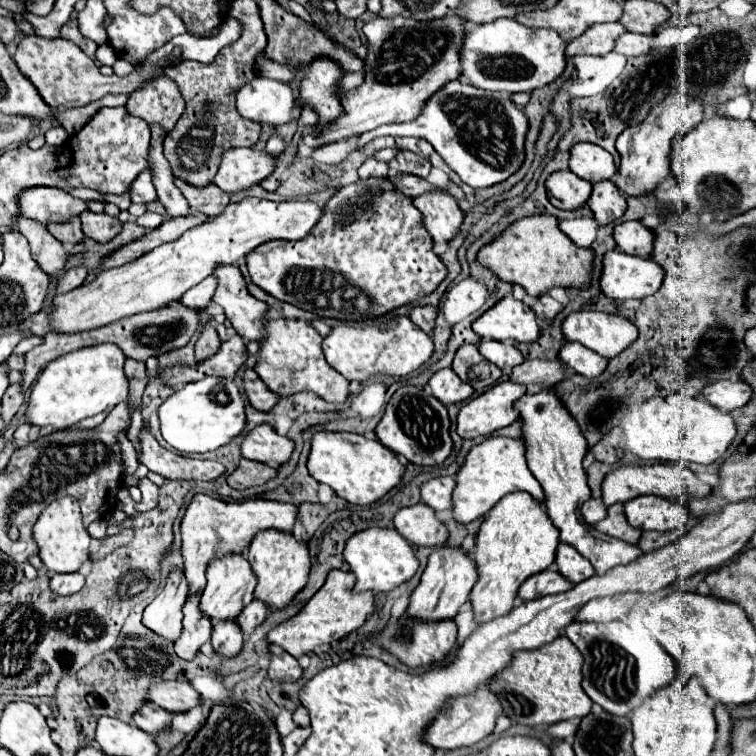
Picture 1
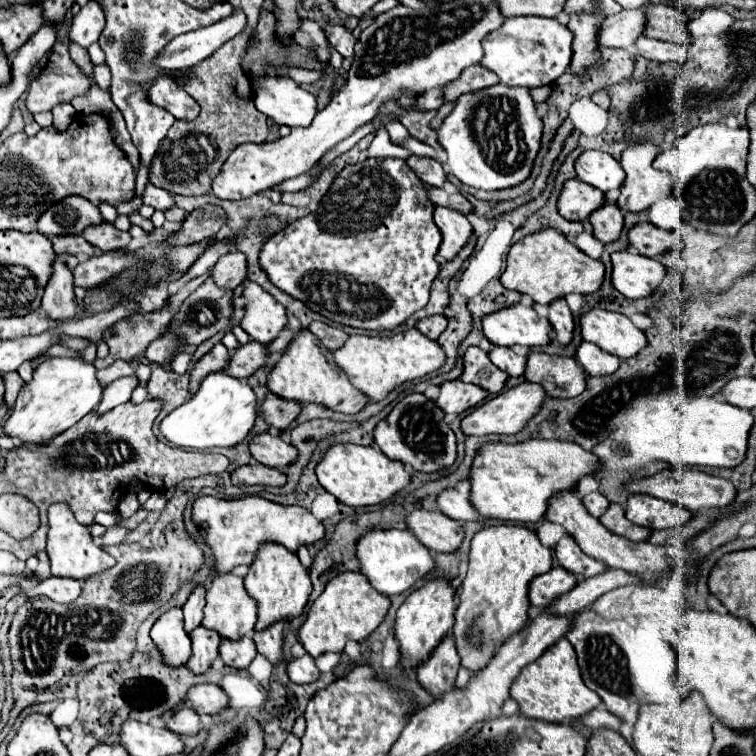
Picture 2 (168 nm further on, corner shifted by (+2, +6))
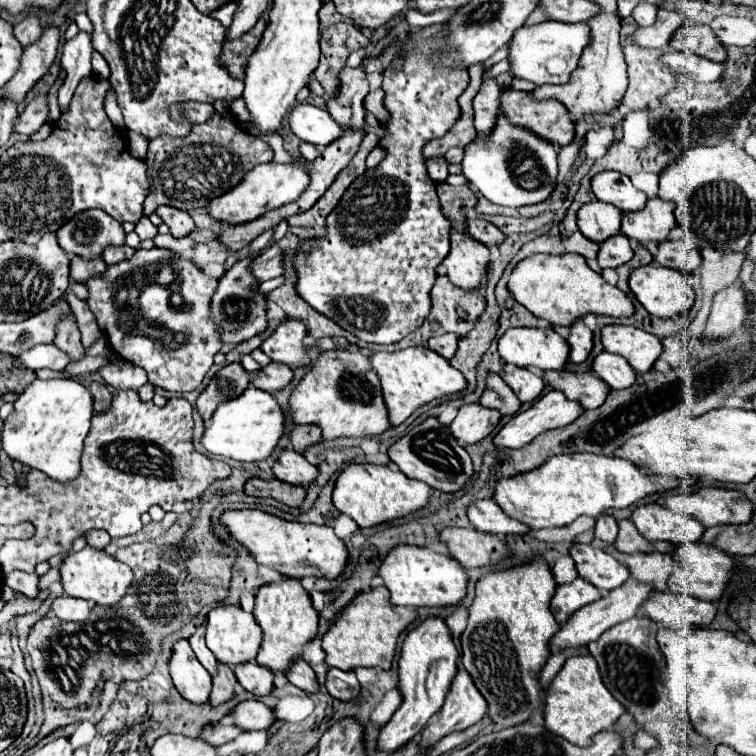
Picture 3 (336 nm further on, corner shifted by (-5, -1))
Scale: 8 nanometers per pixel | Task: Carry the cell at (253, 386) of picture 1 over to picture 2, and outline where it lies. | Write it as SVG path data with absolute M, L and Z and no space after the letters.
M273 392L267 394L267 398L261 404L261 416L267 424L275 426L277 430L287 428L295 416L301 412L301 402L297 400L285 400Z

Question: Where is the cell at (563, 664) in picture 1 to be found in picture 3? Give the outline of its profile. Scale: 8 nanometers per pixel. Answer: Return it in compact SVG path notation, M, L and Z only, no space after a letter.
M592 655L570 657L564 663L562 671L556 675L556 679L550 683L550 687L546 689L544 721L546 721L548 731L580 747L588 747L596 733L610 729L624 713L626 713L624 705L604 685L602 675Z

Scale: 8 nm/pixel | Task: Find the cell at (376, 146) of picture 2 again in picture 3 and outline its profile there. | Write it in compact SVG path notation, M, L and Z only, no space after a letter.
M442 157L440 159L428 159L426 163L428 163L428 173L434 179L434 183L446 181L446 177L448 177L448 163L446 163L446 159L442 159Z

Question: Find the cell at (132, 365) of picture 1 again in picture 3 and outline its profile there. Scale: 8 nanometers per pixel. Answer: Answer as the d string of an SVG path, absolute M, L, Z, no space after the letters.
M92 383L90 385L90 393L92 393L92 399L94 399L94 413L98 411L108 411L110 409L110 403L112 403L112 391L106 389L106 385L100 385L100 383Z

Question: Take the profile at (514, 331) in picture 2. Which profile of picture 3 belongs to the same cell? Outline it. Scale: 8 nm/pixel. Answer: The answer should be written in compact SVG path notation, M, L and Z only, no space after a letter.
M512 329L498 339L498 353L514 367L562 371L568 363L568 343L552 329Z

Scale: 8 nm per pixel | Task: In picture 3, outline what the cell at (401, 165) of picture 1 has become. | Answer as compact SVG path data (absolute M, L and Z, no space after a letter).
M438 183L438 197L440 197L440 205L442 205L442 213L444 217L450 221L450 227L458 233L466 233L466 219L468 213L476 207L478 199L474 195L474 191L470 187L452 187L448 183Z

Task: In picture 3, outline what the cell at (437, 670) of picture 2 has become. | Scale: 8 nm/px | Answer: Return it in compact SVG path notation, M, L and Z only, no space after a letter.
M458 671L452 681L448 699L438 713L438 721L422 731L422 747L432 747L442 737L454 731L466 731L468 727L476 725L484 717L486 707L488 703L476 689L470 675L466 671Z

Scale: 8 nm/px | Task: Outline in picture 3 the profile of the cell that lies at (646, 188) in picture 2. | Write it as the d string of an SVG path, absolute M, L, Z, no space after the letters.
M656 197L646 203L644 211L626 213L622 217L622 235L634 239L642 247L652 247L666 241L674 225L672 203L664 203Z

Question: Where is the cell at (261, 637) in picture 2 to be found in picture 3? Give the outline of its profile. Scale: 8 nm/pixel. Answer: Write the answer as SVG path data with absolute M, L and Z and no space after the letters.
M298 659L298 663L292 663L286 677L292 685L300 687L306 693L316 693L318 687L320 687L318 679L316 679L316 673L312 671L312 667L304 659Z

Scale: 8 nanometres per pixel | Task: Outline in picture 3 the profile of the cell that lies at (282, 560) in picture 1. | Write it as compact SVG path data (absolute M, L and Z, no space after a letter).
M286 579L278 583L268 583L256 593L254 619L262 627L264 639L256 663L270 669L272 673L286 673L288 667L302 657L304 645L310 643L318 633L318 613L312 607L310 595L302 589L300 581Z

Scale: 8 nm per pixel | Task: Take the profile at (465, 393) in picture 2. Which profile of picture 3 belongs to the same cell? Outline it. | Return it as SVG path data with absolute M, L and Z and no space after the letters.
M464 405L450 425L450 431L462 445L476 445L484 437L494 435L500 419L502 415L498 411L488 411L482 405Z

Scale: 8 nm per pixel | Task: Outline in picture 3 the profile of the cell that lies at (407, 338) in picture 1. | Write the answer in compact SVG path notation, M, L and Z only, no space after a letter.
M410 347L394 353L374 353L370 357L372 369L380 375L382 389L384 389L384 401L388 407L390 423L402 425L418 407L442 399L448 395L458 395L466 389L466 379L456 371L444 357L436 355L434 351L428 351L426 347Z

